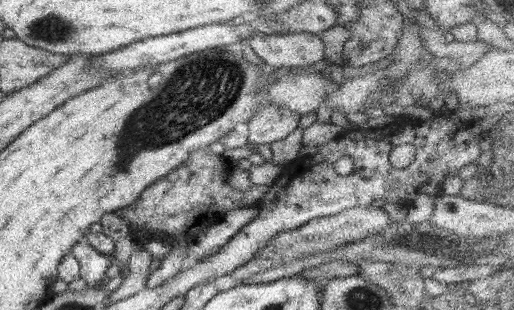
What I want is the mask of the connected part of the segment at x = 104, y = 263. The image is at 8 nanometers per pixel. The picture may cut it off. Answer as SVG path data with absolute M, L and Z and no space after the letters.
M81 238L71 249L70 253L80 265L80 276L87 281L89 287L95 287L107 280L107 268L113 263L111 256L97 251Z

